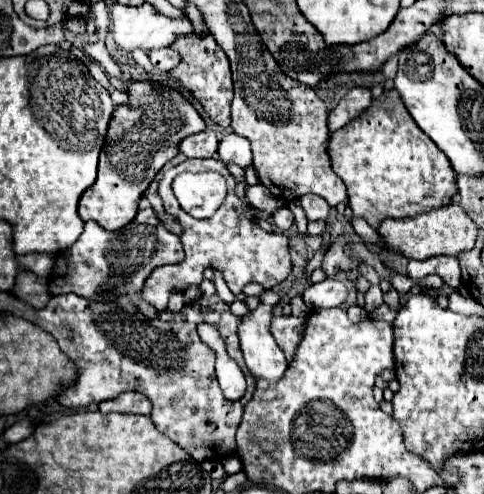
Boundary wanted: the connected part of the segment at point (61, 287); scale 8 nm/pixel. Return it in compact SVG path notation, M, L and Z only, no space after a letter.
M154 209L138 211L136 219L124 231L106 231L98 223L88 221L80 239L56 253L50 275L50 295L76 293L84 299L104 301L118 299L118 295L138 295L148 275L162 265L182 263L184 249L180 237L166 231L158 221Z

